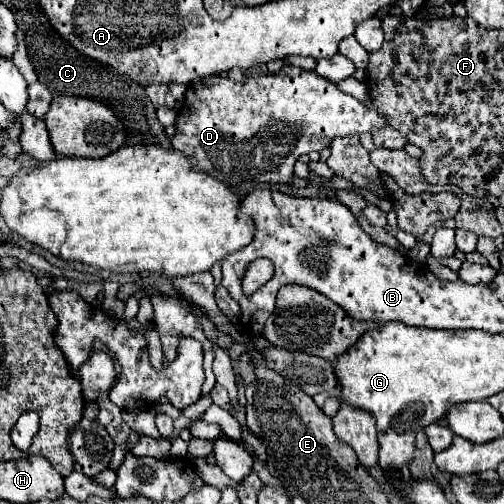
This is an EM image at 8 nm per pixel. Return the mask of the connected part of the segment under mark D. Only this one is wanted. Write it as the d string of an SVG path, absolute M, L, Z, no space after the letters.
M284 65L276 75L262 73L258 79L250 77L244 83L234 83L220 75L190 83L186 101L176 119L176 135L172 137L172 147L182 151L186 157L196 159L194 167L198 171L218 177L222 183L290 183L298 157L308 155L310 151L326 149L338 135L344 137L372 133L384 127L388 127L388 121L378 113L378 107L364 105L352 95L340 91L338 85L326 77L320 77L316 71Z

